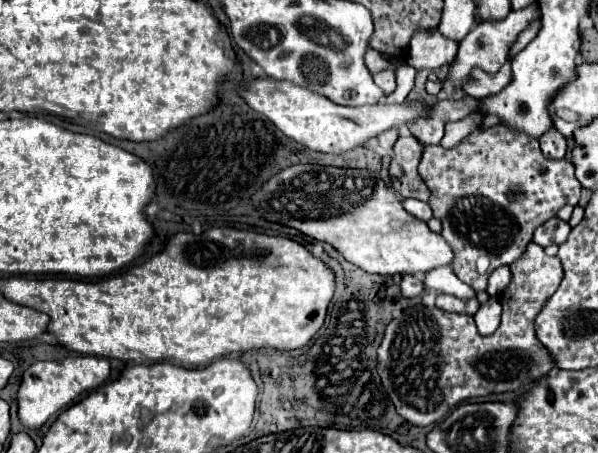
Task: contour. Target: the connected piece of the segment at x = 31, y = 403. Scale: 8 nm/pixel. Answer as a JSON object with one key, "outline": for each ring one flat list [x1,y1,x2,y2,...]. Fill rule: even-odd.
{"outline":[[69,356,57,362,35,362,21,378,17,392,19,420,27,428,41,428,49,416,75,402,83,392,101,386,109,378,109,362,99,356]]}

